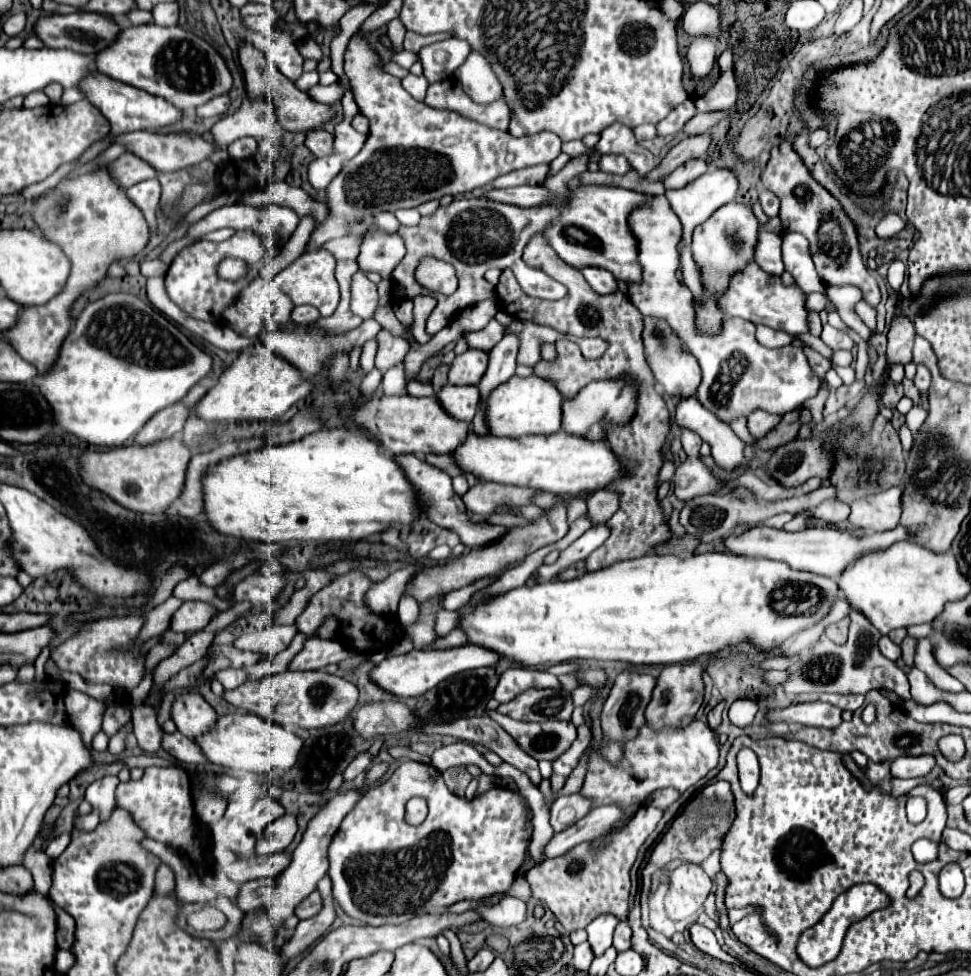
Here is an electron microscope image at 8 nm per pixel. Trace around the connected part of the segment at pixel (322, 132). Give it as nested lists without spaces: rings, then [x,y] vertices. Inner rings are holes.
[[[322,127],[312,129],[312,131],[306,133],[304,145],[314,153],[314,157],[330,155],[330,151],[332,151],[332,135]]]

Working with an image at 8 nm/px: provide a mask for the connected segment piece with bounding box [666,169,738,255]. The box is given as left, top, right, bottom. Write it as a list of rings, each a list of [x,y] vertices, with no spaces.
[[[710,169],[704,175],[700,175],[694,183],[688,183],[686,187],[682,187],[678,191],[666,191],[666,199],[670,201],[672,211],[678,215],[678,219],[680,219],[682,224],[682,241],[677,246],[680,255],[683,247],[690,247],[692,231],[700,223],[704,223],[716,209],[720,209],[722,205],[734,201],[736,191],[738,191],[738,179],[728,169]]]

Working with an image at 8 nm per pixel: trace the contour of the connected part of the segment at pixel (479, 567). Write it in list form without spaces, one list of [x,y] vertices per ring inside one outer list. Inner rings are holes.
[[[579,493],[576,495],[559,494],[561,499],[559,503],[554,506],[554,509],[548,509],[544,517],[540,519],[534,519],[534,523],[530,527],[516,527],[514,531],[510,531],[508,535],[504,535],[504,539],[500,539],[498,543],[490,545],[490,547],[484,547],[480,551],[470,551],[466,557],[454,561],[454,563],[448,563],[444,567],[432,567],[432,569],[426,569],[426,571],[420,571],[418,577],[414,579],[414,583],[408,587],[408,591],[416,597],[416,601],[420,603],[420,599],[430,599],[434,595],[438,595],[440,591],[442,593],[448,593],[452,589],[458,589],[458,587],[464,587],[464,585],[470,585],[474,583],[476,579],[482,579],[482,577],[488,577],[496,571],[500,571],[504,565],[508,563],[514,563],[514,561],[522,561],[526,555],[530,555],[532,551],[544,547],[544,545],[550,545],[554,541],[562,539],[568,533],[569,526],[567,523],[567,501],[569,498],[583,498],[587,499],[592,493]]]

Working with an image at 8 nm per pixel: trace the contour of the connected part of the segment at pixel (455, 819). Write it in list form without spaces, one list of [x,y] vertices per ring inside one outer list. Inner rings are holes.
[[[406,761],[392,773],[390,779],[372,785],[362,795],[332,837],[328,847],[328,875],[334,887],[334,899],[352,919],[358,919],[360,923],[400,925],[422,915],[422,909],[436,911],[464,899],[482,901],[496,893],[506,893],[524,861],[530,833],[532,825],[528,823],[524,801],[510,789],[496,787],[466,801],[448,791],[440,771],[436,771],[432,765]],[[414,795],[420,795],[428,801],[428,817],[418,827],[412,827],[404,821],[404,805]]]

